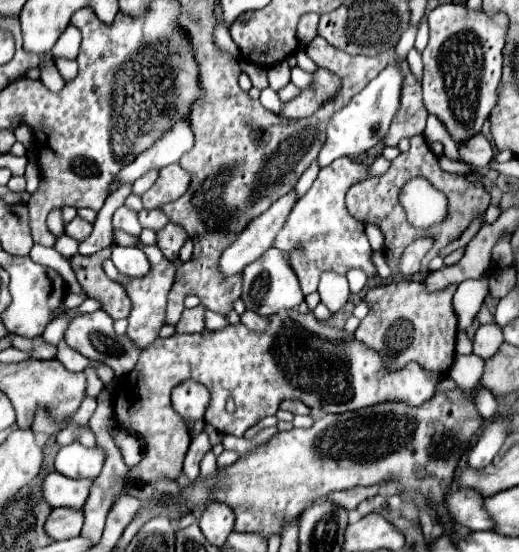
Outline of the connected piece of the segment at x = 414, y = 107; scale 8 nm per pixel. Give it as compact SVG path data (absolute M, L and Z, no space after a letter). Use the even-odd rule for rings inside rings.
M402 61L400 67L404 69L404 75L406 75L402 97L400 97L402 105L400 105L400 111L398 111L396 119L392 121L392 127L390 127L388 135L384 137L386 145L398 145L398 141L404 139L404 137L410 139L414 135L422 135L424 125L426 125L426 117L428 117L428 111L424 109L424 103L422 103L420 83L410 73L406 61Z

